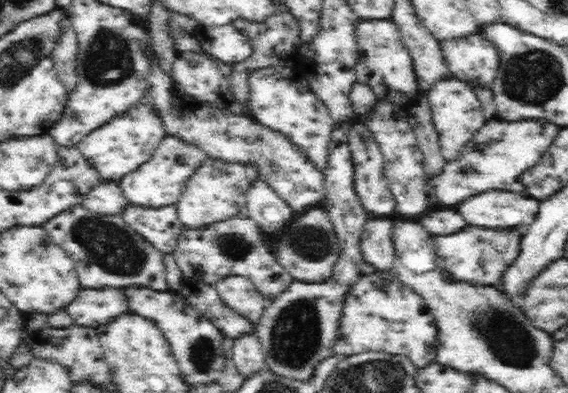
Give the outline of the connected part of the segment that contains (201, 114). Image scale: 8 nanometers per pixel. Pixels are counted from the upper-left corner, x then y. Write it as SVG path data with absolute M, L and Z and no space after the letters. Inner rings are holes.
M148 36L143 38L143 48L149 64L147 76L147 96L158 110L164 122L167 135L180 136L188 142L194 142L206 150L210 157L225 162L250 165L256 164L261 179L268 183L294 211L306 211L319 207L326 193L324 174L318 169L298 146L290 143L281 133L250 120L242 114L220 115L216 107L188 95L174 81L171 72L160 65L161 59L154 50L154 44Z

